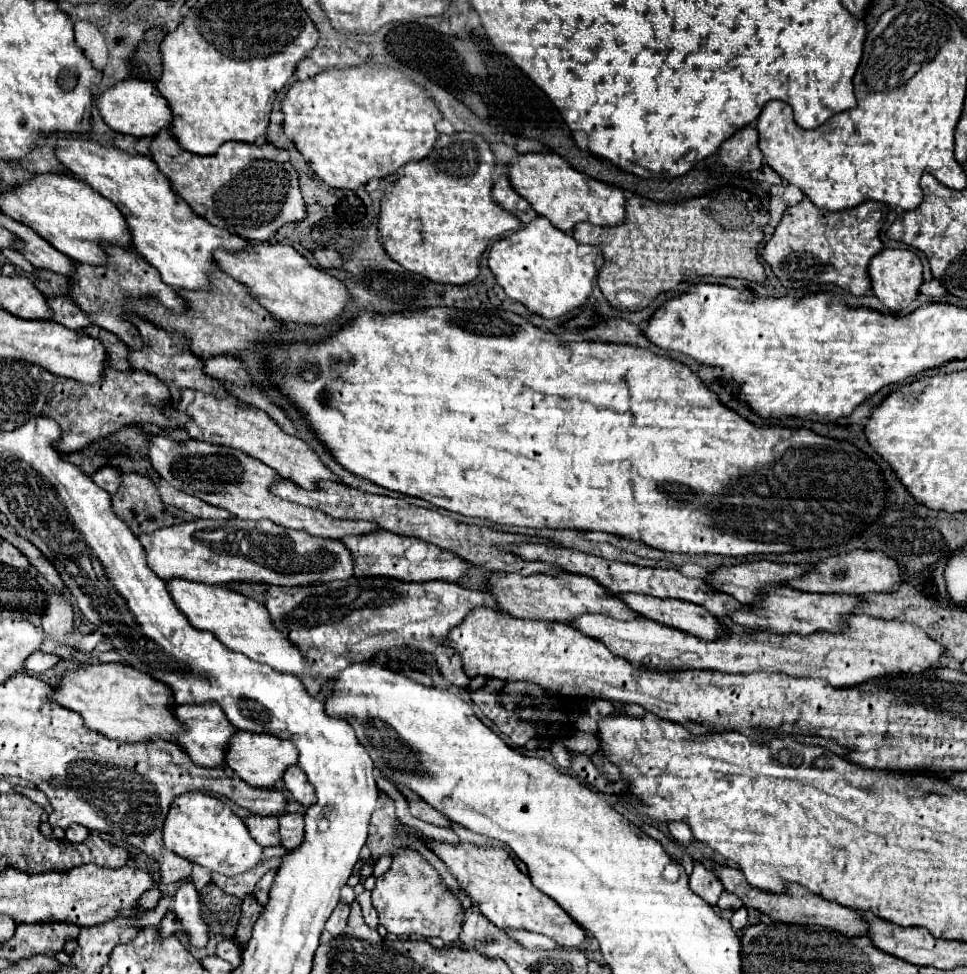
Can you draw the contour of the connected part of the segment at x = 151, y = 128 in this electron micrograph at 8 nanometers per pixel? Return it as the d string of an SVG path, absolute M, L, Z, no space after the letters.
M126 79L106 89L98 97L98 113L110 129L132 137L154 137L160 129L172 123L172 111L166 99L158 97L158 91L152 83L140 79Z

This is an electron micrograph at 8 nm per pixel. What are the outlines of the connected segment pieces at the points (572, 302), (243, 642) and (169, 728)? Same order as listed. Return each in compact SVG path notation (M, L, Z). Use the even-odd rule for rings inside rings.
M536 217L516 233L498 239L488 253L488 267L506 295L526 305L530 313L546 319L580 307L590 297L602 263L604 257L598 247L578 243L570 233L552 227L544 217Z
M172 577L166 583L166 587L168 587L168 593L170 593L174 605L188 617L190 625L200 631L210 631L228 649L244 653L254 661L268 663L270 667L274 667L278 671L286 671L286 673L298 673L304 667L308 667L306 657L294 645L290 645L290 641L286 641L282 637L282 633L278 633L272 627L270 615L264 605L260 605L240 593L228 591L222 585L208 585L208 583L198 583L198 581L194 583L194 581L188 581L182 577Z
M96 663L68 669L62 673L60 685L52 689L48 699L80 713L86 727L92 731L124 743L140 743L158 733L176 735L182 731L180 721L170 711L172 691L150 675L122 663Z

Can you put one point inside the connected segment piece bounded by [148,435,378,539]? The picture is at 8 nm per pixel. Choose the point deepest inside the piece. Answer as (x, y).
(224, 477)

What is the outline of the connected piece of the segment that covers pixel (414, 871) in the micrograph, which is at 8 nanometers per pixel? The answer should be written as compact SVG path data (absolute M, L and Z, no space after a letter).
M400 849L392 859L392 867L376 879L372 905L378 911L380 925L388 933L440 937L444 943L454 943L458 939L464 919L460 901L454 893L444 889L438 873L412 849Z

